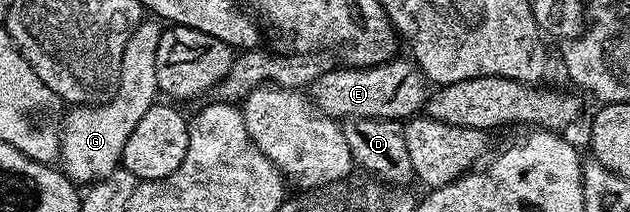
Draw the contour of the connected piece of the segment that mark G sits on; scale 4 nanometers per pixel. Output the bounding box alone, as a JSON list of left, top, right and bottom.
[58,22,164,183]

